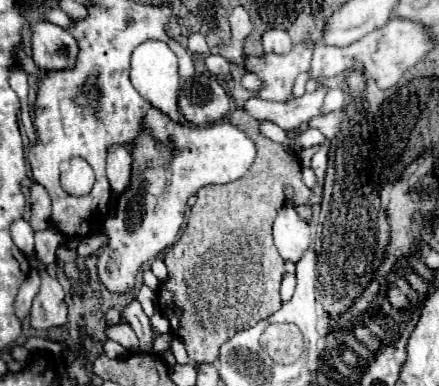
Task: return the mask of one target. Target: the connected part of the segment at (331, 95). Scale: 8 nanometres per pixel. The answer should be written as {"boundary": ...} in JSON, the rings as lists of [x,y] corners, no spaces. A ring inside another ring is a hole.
{"boundary":[[[330,89],[326,95],[326,101],[324,101],[324,113],[334,111],[342,105],[344,105],[344,91],[342,89]]]}

